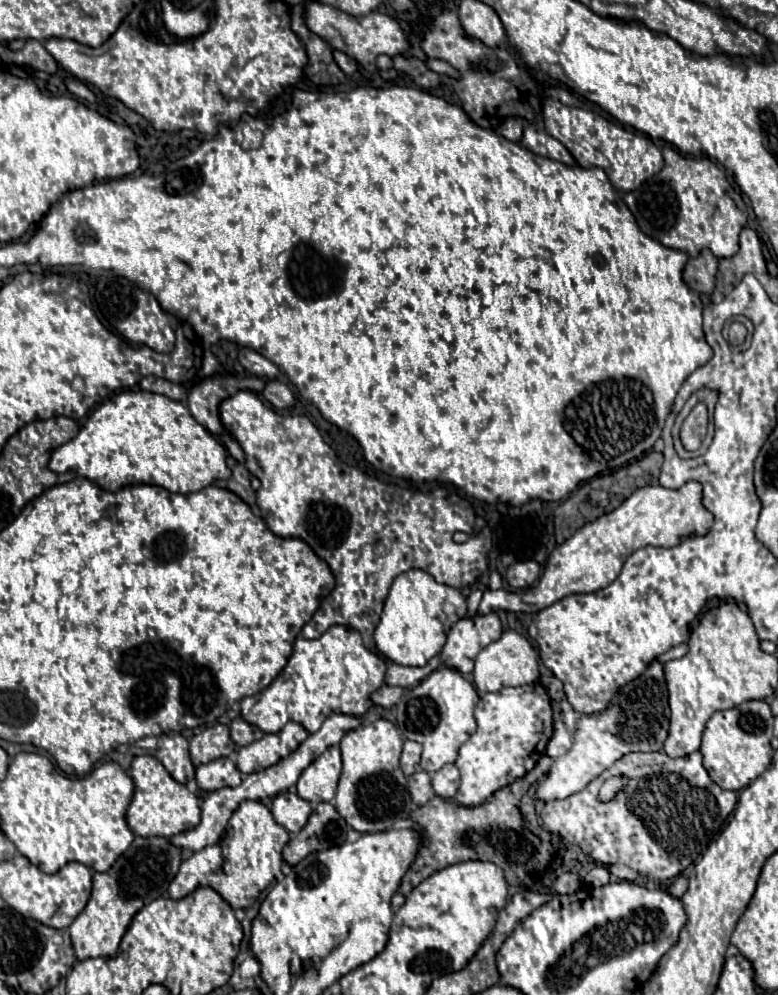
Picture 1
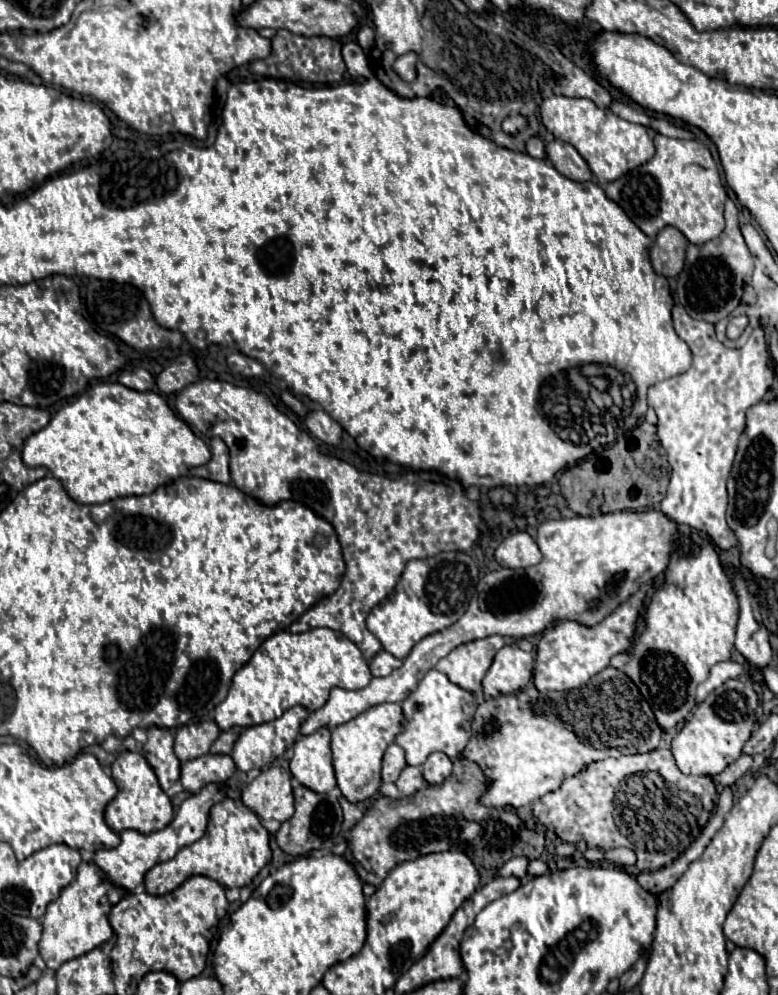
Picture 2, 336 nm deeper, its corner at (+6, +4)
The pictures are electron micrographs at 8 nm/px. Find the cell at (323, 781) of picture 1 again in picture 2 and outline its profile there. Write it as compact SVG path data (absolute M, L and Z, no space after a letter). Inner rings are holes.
M322 727L312 735L300 735L296 739L290 757L290 773L298 783L316 793L328 793L336 787L330 729Z

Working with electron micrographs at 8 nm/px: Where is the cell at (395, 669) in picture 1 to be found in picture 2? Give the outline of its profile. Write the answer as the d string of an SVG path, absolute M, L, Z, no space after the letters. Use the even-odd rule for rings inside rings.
M380 651L372 661L370 661L370 671L374 677L386 677L390 675L394 669L398 669L402 665L400 659L396 659L394 655L390 655L388 651Z

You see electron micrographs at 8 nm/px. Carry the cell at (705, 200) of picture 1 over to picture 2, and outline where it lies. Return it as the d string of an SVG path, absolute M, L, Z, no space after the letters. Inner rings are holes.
M660 133L654 137L656 155L624 177L608 183L606 197L618 203L624 213L648 235L656 237L666 225L678 227L694 245L718 237L724 229L726 191L720 183L718 167L710 149L700 141L670 139Z

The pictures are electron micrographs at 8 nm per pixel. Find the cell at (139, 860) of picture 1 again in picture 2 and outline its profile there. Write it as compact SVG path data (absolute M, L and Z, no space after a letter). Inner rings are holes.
M82 863L74 883L70 883L56 901L52 901L42 917L42 939L38 943L38 953L46 967L56 971L62 963L76 959L112 937L112 927L108 923L110 909L126 895L124 889L112 885L104 873L94 863Z

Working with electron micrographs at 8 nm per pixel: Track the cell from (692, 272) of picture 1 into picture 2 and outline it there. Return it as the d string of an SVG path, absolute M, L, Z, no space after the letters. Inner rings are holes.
M664 227L648 249L654 271L664 277L676 277L684 265L686 245L688 241L682 237L682 233L678 233L678 229Z

